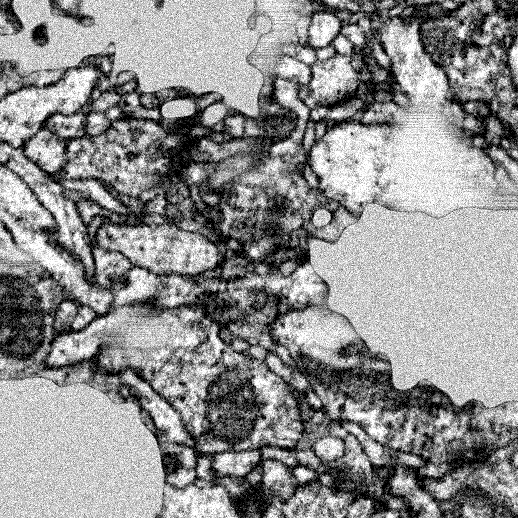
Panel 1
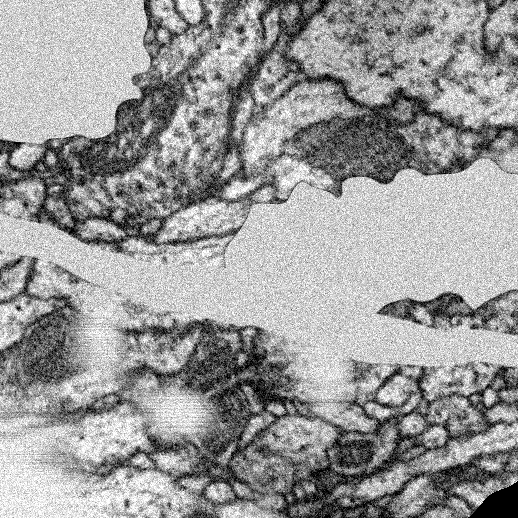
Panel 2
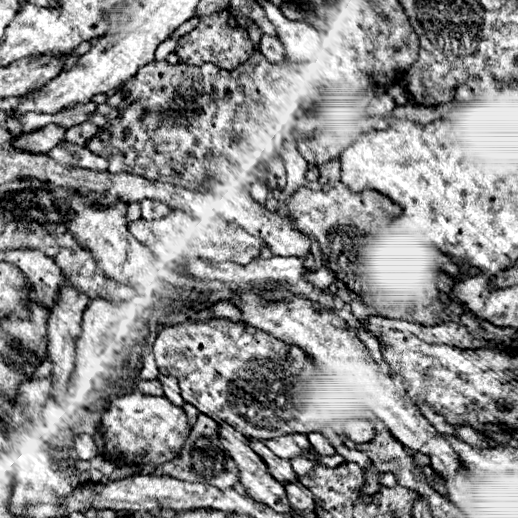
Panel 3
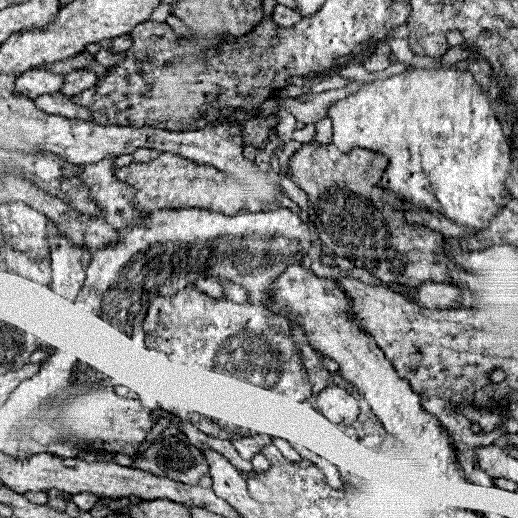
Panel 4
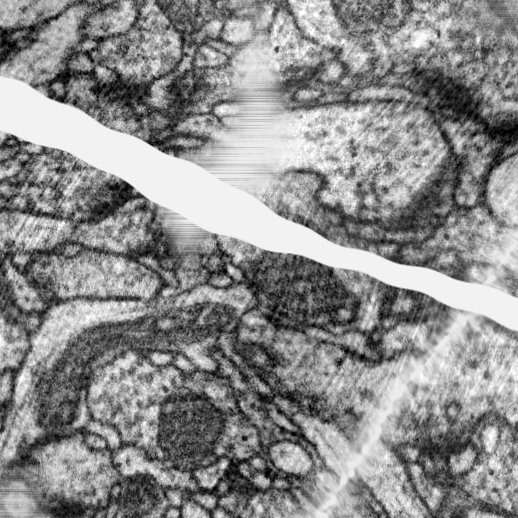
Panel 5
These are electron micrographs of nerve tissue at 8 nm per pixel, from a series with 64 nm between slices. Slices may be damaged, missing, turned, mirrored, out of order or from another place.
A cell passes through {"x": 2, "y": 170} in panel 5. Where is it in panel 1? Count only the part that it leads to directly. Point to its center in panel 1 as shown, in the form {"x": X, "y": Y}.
{"x": 97, "y": 125}

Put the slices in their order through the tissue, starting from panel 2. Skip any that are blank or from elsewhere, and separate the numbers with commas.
2, 3, 4, 5, 1

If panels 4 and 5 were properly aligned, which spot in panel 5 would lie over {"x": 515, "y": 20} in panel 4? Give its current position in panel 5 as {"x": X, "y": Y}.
{"x": 469, "y": 40}

